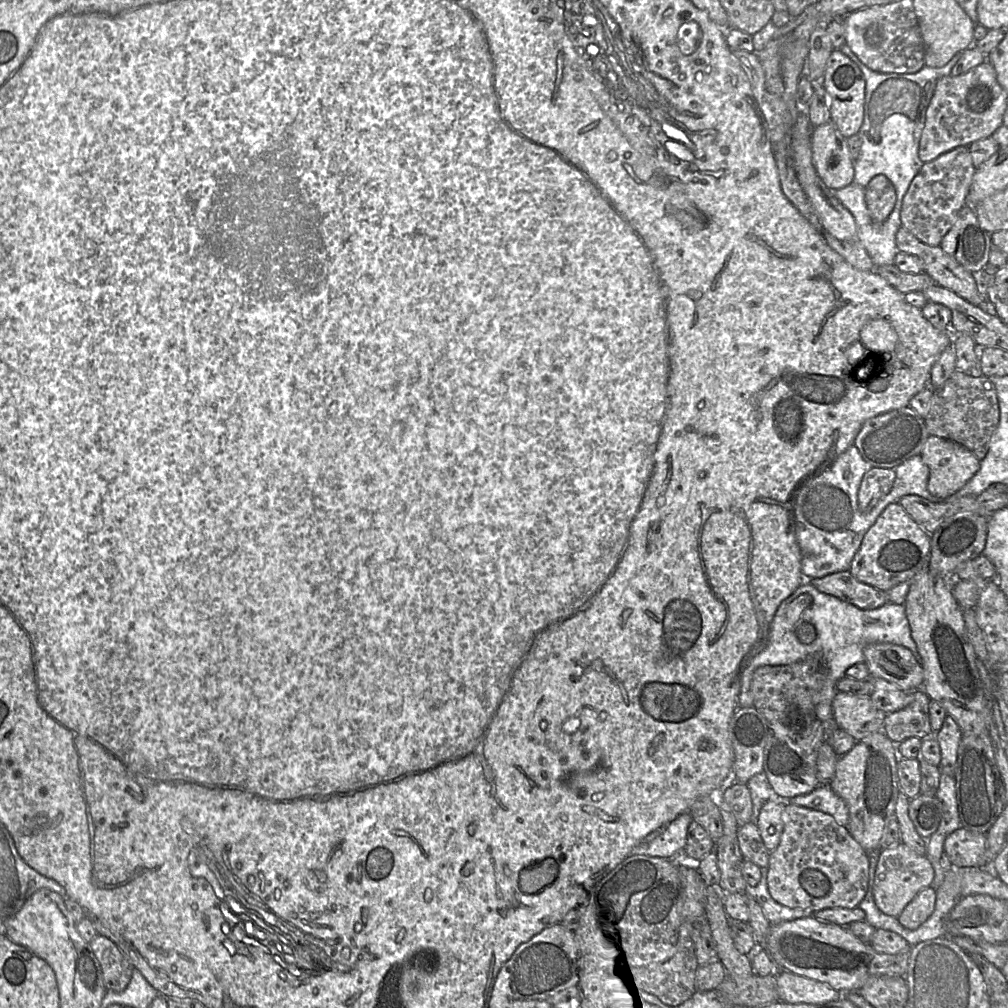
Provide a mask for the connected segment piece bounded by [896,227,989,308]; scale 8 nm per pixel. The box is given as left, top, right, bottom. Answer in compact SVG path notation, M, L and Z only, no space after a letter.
M901 227L896 234L896 245L899 252L919 257L924 264L924 273L926 273L935 284L953 291L975 306L989 308L978 275L966 270L952 256L943 251L940 246L924 244L903 227Z

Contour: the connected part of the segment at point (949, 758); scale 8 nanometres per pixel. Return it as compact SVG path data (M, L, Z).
M950 715L946 716L942 728L935 734L935 738L940 746L941 760L938 767L941 773L954 775L963 734Z

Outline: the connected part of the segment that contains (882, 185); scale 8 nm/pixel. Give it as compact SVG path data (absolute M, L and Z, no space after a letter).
M877 175L870 180L864 191L871 221L882 224L892 213L896 203L894 185L886 176Z

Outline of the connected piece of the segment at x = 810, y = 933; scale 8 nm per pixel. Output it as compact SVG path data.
M814 916L771 925L766 951L782 971L827 983L842 993L858 992L871 976L904 977L910 959L910 950L897 954L879 953L870 943L864 943L857 938L847 926Z

